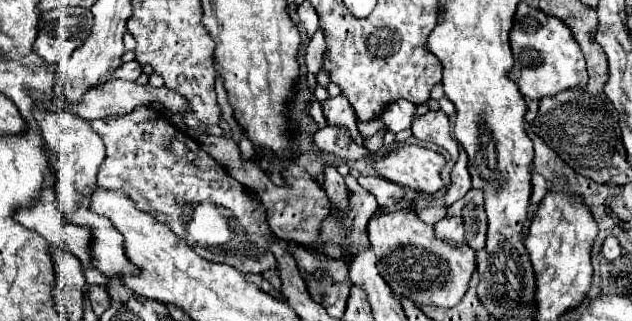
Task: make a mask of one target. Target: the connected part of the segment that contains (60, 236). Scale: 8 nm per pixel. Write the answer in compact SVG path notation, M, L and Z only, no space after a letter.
M49 177L47 183L49 183L47 189L41 191L41 197L33 209L17 211L17 221L21 225L27 225L29 229L35 229L51 245L59 249L67 249L73 255L77 255L83 265L89 265L89 241L91 241L89 229L71 225L65 219L65 215L57 209L55 203L53 177Z

